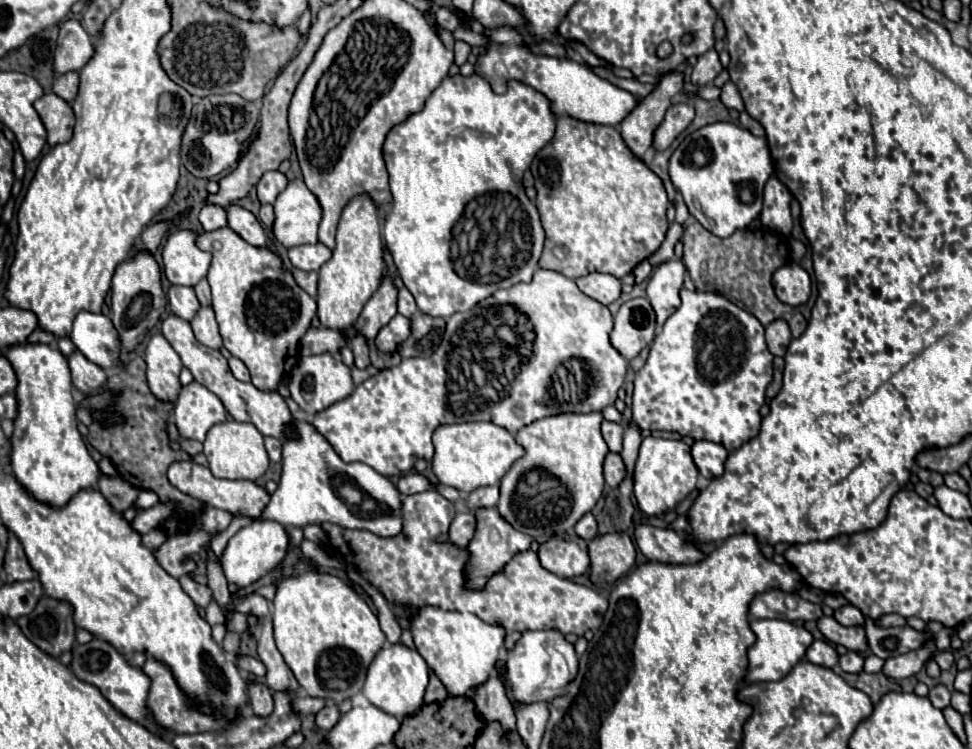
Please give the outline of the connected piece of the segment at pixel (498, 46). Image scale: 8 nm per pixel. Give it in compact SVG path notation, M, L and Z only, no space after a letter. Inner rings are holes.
M499 27L491 31L485 29L483 33L489 37L491 43L487 45L487 53L479 57L475 71L479 75L485 75L485 79L489 79L493 91L497 93L505 91L505 83L509 79L515 79L543 93L551 101L555 115L571 115L575 119L581 119L587 123L601 123L601 125L619 125L623 117L629 115L629 111L633 111L633 107L639 101L629 91L623 91L613 83L597 77L587 65L581 65L573 59L557 59L557 57L553 59L553 57L533 55L523 45L521 35L511 27ZM497 65L503 65L505 71L499 73Z

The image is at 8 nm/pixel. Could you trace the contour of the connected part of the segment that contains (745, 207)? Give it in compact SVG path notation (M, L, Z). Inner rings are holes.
M711 123L697 129L669 159L671 181L683 195L689 213L717 237L729 237L759 217L763 185L771 177L771 171L767 139L755 137L733 123Z

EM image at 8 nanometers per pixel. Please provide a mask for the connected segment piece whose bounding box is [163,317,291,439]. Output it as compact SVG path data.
M167 317L163 321L163 335L171 343L171 347L177 351L183 365L193 373L195 381L205 385L209 391L213 391L221 399L225 409L233 415L235 421L253 423L263 435L271 435L271 437L281 439L281 423L285 423L285 419L289 419L291 411L289 411L287 403L283 401L283 397L277 391L261 391L253 383L237 381L233 377L233 373L229 371L227 359L221 355L221 351L215 351L215 349L209 349L209 347L201 345L195 339L195 335L191 331L191 325L185 319Z

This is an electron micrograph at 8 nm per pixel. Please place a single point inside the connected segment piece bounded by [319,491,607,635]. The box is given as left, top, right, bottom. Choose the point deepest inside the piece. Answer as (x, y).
(414, 568)

